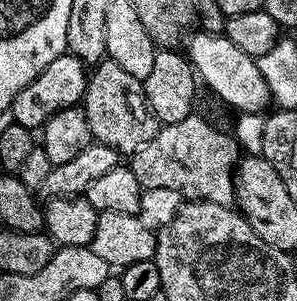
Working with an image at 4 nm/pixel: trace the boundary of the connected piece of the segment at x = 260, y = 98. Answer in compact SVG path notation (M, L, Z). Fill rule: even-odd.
M199 30L198 35L191 34L188 39L190 51L188 58L190 66L200 76L209 90L216 92L228 106L238 113L258 113L265 103L271 102L268 85L265 83L264 74L260 73L258 60L253 59L244 49L232 45L225 34L210 35L204 30Z

